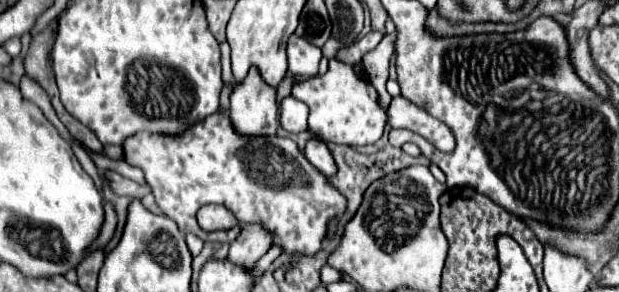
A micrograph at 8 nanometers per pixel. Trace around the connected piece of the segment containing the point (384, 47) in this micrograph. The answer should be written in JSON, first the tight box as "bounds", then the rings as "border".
{"bounds":[362,32,398,110],"border":[[[392,32],[392,34],[386,34],[382,38],[382,42],[376,46],[376,50],[372,52],[366,52],[364,58],[362,58],[362,64],[364,64],[364,70],[368,72],[372,85],[378,90],[380,105],[388,110],[392,97],[386,92],[384,84],[388,80],[388,62],[394,54],[394,44],[396,44],[396,34],[398,32]]]}

